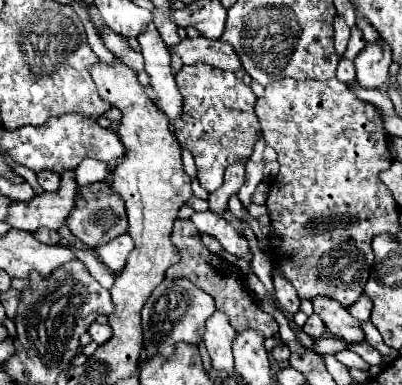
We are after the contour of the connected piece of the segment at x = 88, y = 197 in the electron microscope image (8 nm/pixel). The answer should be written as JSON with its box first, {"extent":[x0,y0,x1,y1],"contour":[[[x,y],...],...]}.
{"extent":[67,182,127,246],"contour":[[[93,182],[79,188],[75,196],[75,206],[67,216],[67,228],[75,238],[79,238],[87,246],[99,246],[103,242],[111,242],[119,234],[127,232],[127,214],[123,198],[107,184],[107,182]]]}

